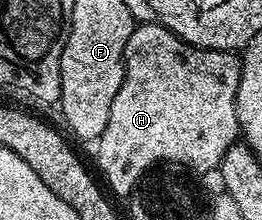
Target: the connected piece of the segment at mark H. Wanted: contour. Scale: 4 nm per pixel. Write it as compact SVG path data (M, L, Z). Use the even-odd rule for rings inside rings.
M157 21L138 23L132 37L128 37L126 72L120 93L116 93L116 101L112 101L112 113L108 113L104 133L96 141L98 167L104 183L106 178L105 186L122 197L129 196L151 168L174 165L170 163L179 163L190 171L217 172L224 161L224 153L228 153L240 135L236 93L241 80L242 61L235 52L193 47Z

